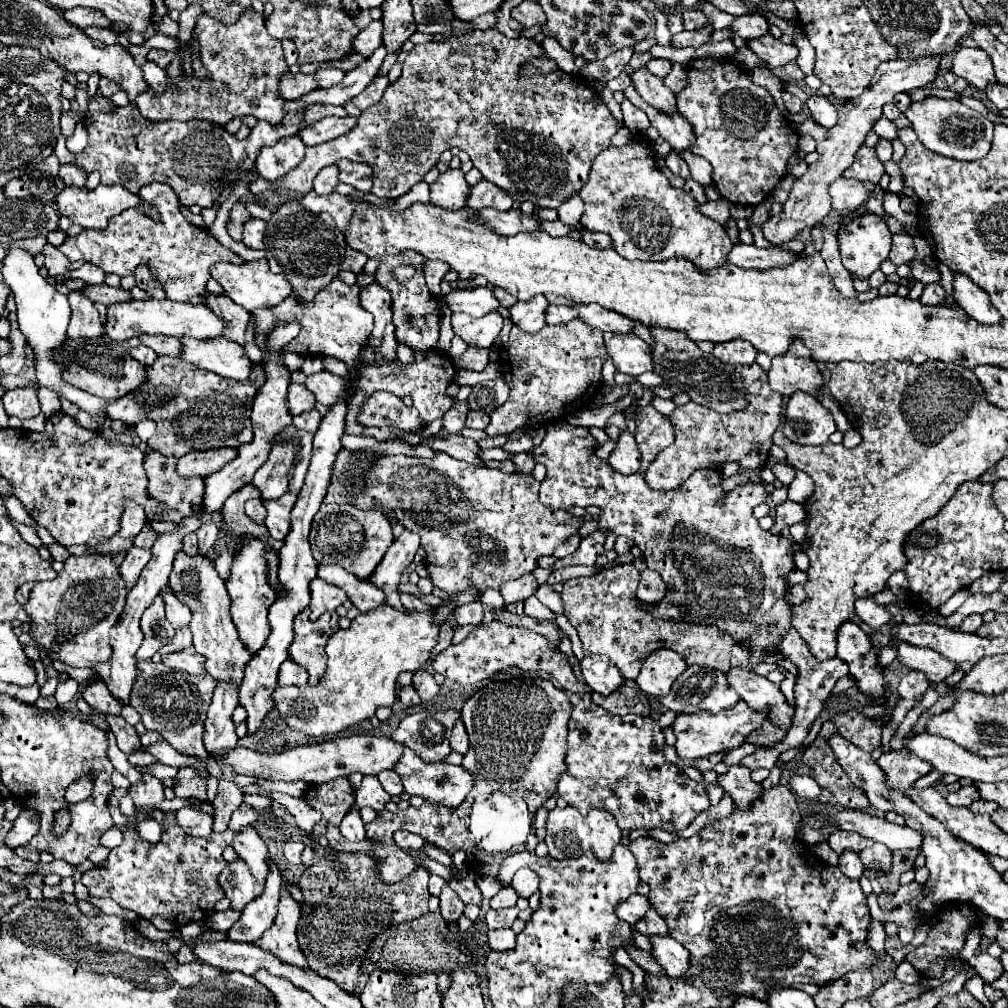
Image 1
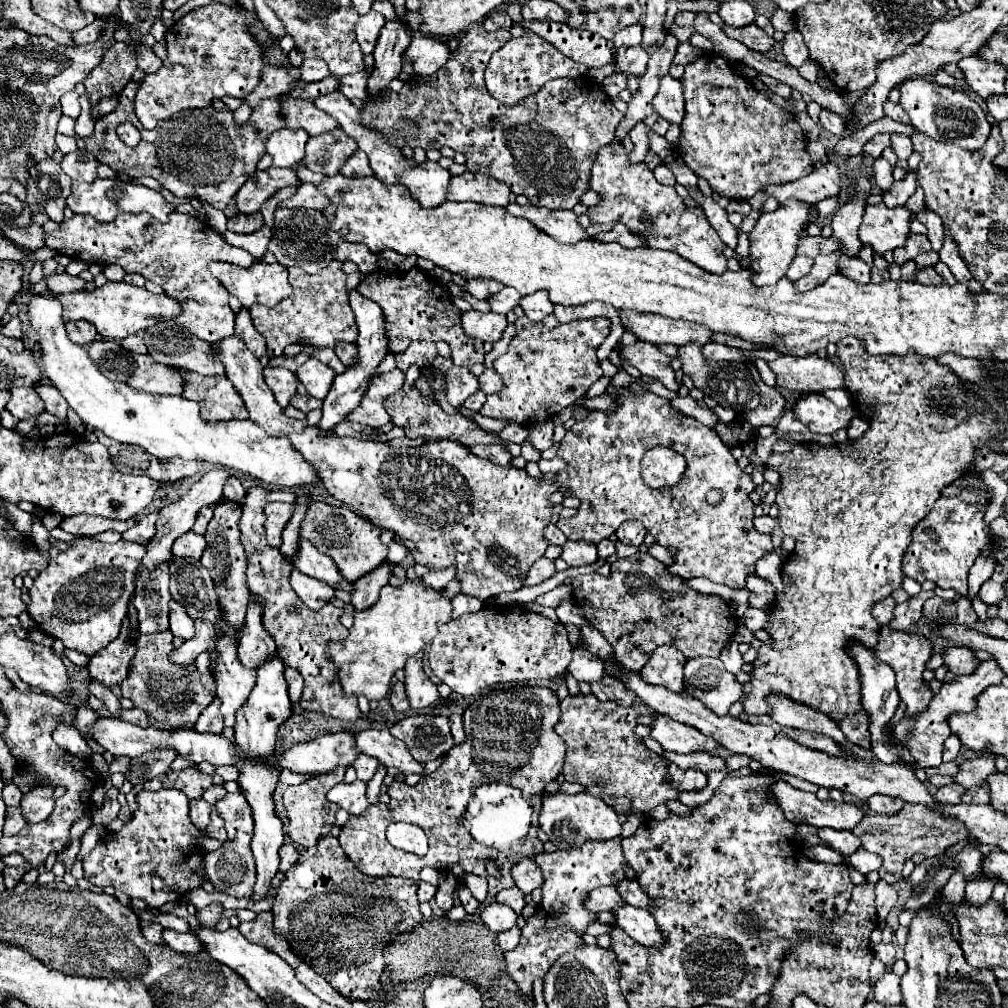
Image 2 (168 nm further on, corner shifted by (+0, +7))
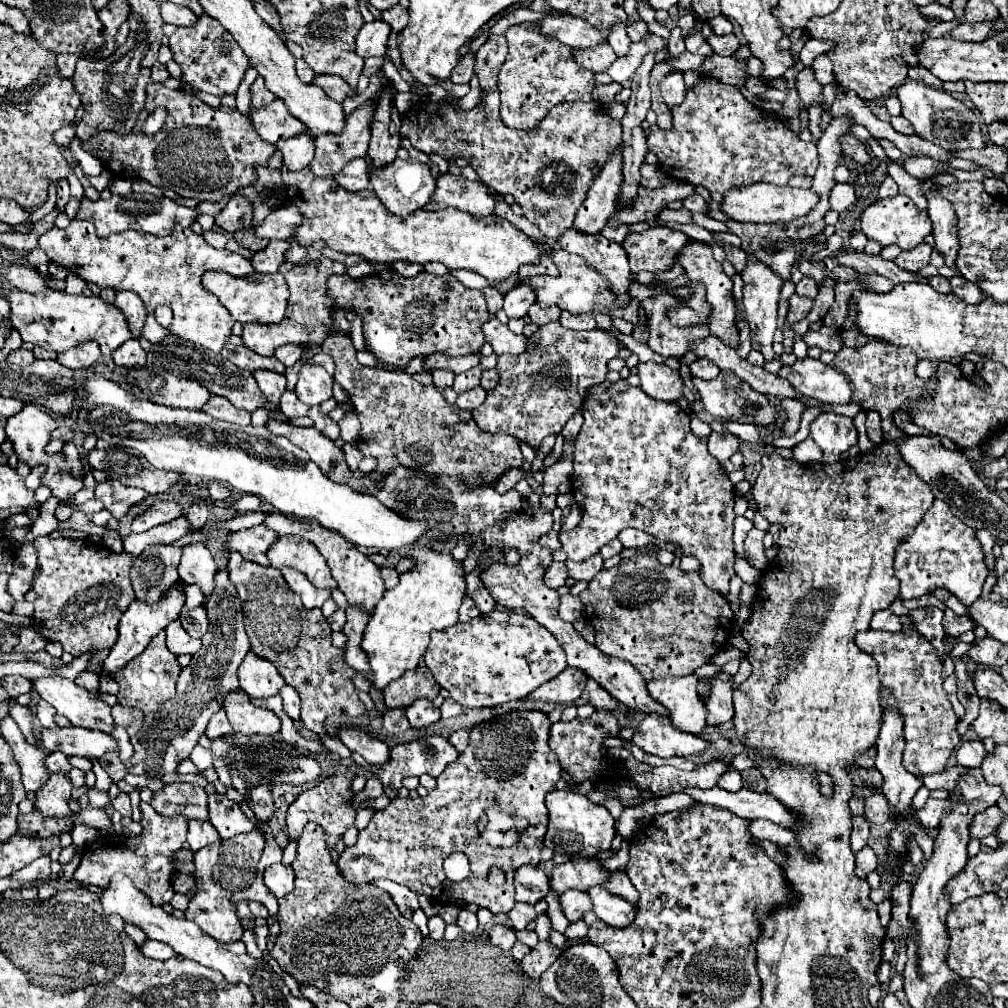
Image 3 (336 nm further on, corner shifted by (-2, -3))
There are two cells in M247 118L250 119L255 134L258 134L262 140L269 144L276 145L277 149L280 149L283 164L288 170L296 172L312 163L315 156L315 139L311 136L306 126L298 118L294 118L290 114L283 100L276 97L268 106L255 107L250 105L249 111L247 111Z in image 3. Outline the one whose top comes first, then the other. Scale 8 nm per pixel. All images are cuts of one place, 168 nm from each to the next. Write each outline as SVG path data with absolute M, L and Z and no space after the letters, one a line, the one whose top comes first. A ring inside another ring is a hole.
M277 97L268 106L250 105L247 118L250 119L255 134L271 145L291 136L309 132L298 118L290 114L283 100Z
M309 132L291 136L275 145L282 153L283 164L292 172L309 166L315 156L315 139Z

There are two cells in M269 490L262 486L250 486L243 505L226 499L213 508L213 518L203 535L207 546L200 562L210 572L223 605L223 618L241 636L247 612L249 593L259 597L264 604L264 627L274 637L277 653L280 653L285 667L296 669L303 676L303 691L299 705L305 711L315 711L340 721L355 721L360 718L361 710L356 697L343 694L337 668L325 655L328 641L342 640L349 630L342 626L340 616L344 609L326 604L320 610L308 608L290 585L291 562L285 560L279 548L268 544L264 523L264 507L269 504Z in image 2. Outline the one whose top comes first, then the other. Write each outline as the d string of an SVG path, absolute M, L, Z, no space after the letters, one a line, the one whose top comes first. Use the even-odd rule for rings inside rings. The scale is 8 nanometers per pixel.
M250 486L246 499L241 506L242 516L239 527L241 540L247 556L247 585L249 593L259 597L264 604L264 627L274 637L277 653L280 653L285 667L296 669L303 676L303 691L299 705L305 711L315 711L340 721L355 721L360 718L361 710L356 697L343 694L337 668L333 661L325 655L328 641L342 640L349 630L342 626L340 616L344 609L326 604L320 610L308 608L290 585L291 562L285 560L279 548L268 544L264 523L264 507L269 504L269 490L262 486Z
M226 499L213 508L213 518L203 535L207 546L204 549L200 562L210 572L219 593L220 605L223 605L223 618L236 630L237 637L241 636L244 618L247 612L249 588L247 585L247 556L241 540L240 517L242 509L238 502Z

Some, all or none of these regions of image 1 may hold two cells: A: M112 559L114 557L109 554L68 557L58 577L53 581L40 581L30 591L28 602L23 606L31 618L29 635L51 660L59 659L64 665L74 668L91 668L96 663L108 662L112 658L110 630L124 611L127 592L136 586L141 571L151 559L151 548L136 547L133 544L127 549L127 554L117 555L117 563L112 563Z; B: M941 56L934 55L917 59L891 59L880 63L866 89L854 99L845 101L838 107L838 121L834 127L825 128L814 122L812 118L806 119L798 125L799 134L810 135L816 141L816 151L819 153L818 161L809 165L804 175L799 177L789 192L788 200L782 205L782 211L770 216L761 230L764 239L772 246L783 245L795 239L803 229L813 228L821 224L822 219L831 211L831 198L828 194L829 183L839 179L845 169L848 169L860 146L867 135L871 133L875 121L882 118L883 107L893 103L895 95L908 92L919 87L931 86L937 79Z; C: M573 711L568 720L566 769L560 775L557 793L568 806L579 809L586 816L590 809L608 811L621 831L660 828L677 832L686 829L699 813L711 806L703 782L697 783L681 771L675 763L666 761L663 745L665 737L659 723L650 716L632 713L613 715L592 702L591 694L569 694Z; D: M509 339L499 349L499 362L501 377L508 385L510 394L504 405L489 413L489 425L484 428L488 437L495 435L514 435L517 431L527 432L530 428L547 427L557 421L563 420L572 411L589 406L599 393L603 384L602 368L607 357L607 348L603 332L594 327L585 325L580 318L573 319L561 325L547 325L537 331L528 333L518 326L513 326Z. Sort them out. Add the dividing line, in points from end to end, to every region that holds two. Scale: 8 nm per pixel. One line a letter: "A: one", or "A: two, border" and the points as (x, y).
A: two, border (125, 554), (118, 570), (128, 590)
B: one
C: one
D: one

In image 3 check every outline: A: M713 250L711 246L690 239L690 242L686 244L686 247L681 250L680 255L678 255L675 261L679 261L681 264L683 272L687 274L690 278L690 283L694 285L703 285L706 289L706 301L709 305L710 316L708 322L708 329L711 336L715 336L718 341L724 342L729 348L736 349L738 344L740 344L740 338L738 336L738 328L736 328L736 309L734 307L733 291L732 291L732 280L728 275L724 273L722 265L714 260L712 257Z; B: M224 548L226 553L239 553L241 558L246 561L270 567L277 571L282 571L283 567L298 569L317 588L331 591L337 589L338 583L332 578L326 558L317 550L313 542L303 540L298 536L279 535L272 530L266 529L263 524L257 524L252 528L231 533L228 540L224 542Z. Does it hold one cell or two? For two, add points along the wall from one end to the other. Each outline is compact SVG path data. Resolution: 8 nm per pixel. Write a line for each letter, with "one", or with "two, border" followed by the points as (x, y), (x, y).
A: one
B: two, border (278, 534), (265, 552), (269, 566)

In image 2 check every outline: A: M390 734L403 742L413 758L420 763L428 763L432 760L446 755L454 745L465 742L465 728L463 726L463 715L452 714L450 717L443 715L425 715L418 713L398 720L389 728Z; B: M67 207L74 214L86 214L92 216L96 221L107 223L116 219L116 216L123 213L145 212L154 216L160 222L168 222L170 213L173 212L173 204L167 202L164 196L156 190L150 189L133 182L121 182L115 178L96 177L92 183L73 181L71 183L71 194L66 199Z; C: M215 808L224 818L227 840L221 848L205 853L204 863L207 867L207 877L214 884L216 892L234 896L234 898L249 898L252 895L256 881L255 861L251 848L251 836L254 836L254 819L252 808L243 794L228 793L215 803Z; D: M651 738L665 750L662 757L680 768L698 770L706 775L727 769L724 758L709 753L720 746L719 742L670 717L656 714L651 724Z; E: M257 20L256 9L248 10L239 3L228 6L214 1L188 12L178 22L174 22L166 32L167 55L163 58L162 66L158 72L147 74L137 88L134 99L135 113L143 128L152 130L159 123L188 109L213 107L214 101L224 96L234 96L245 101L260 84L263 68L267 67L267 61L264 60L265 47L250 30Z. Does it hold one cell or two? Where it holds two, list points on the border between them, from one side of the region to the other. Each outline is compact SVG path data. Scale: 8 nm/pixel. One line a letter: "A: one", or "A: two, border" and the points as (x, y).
A: two, border (449, 717), (450, 733), (455, 744)
B: one
C: two, border (250, 836), (240, 831), (232, 839), (227, 839)
D: two, border (665, 751), (677, 753), (706, 751), (708, 753)
E: one

